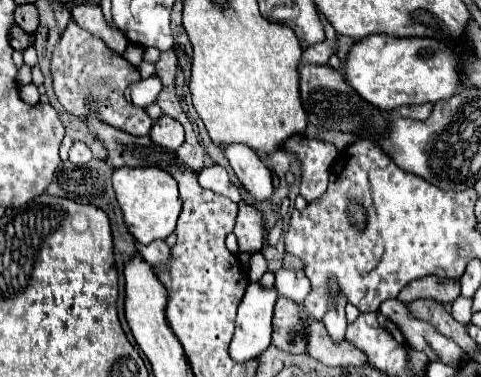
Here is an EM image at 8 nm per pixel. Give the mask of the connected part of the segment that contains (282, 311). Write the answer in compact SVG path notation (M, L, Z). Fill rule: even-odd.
M278 298L274 306L274 334L272 344L284 352L290 354L304 354L306 342L304 342L304 330L302 330L302 310L296 302L288 298Z

